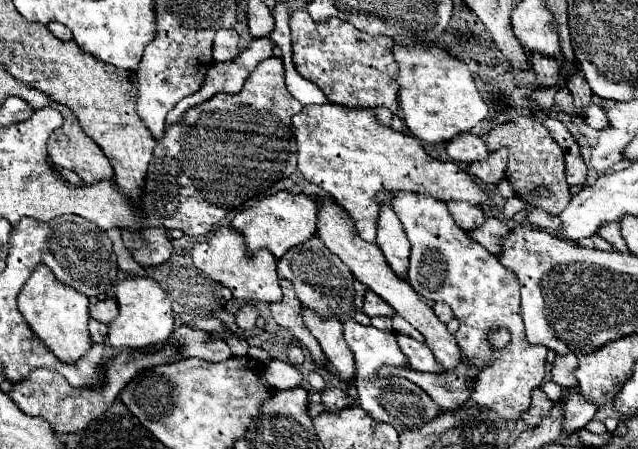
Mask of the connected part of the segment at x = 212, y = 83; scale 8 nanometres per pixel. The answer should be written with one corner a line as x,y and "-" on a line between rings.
253,38
251,44
239,54
239,58
235,58
231,62
213,64
211,70
207,72
207,78
205,78
201,90
183,98
181,102
177,102
177,106
167,114
167,124
179,122
179,118
183,116
185,110
213,98
217,92
227,92
227,94
239,92
243,88
245,80
249,78
249,74
255,70
255,66
261,60
271,56
273,46
275,44
269,38

